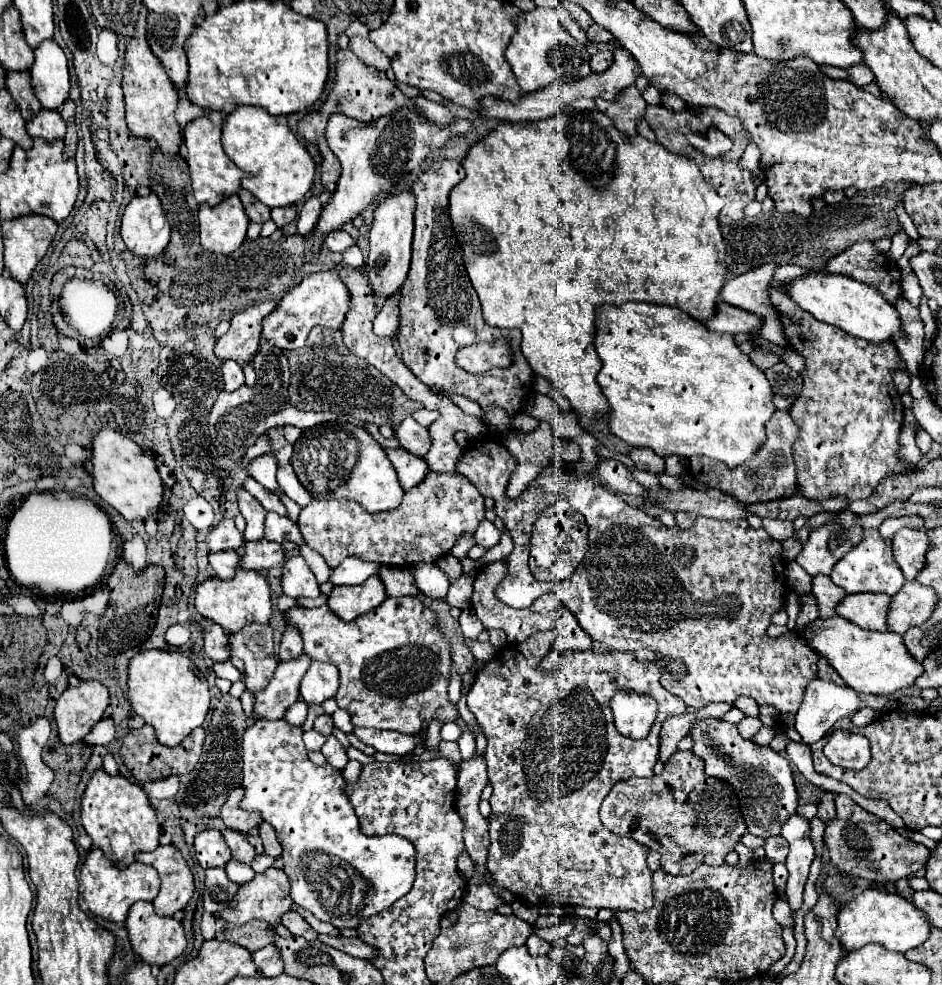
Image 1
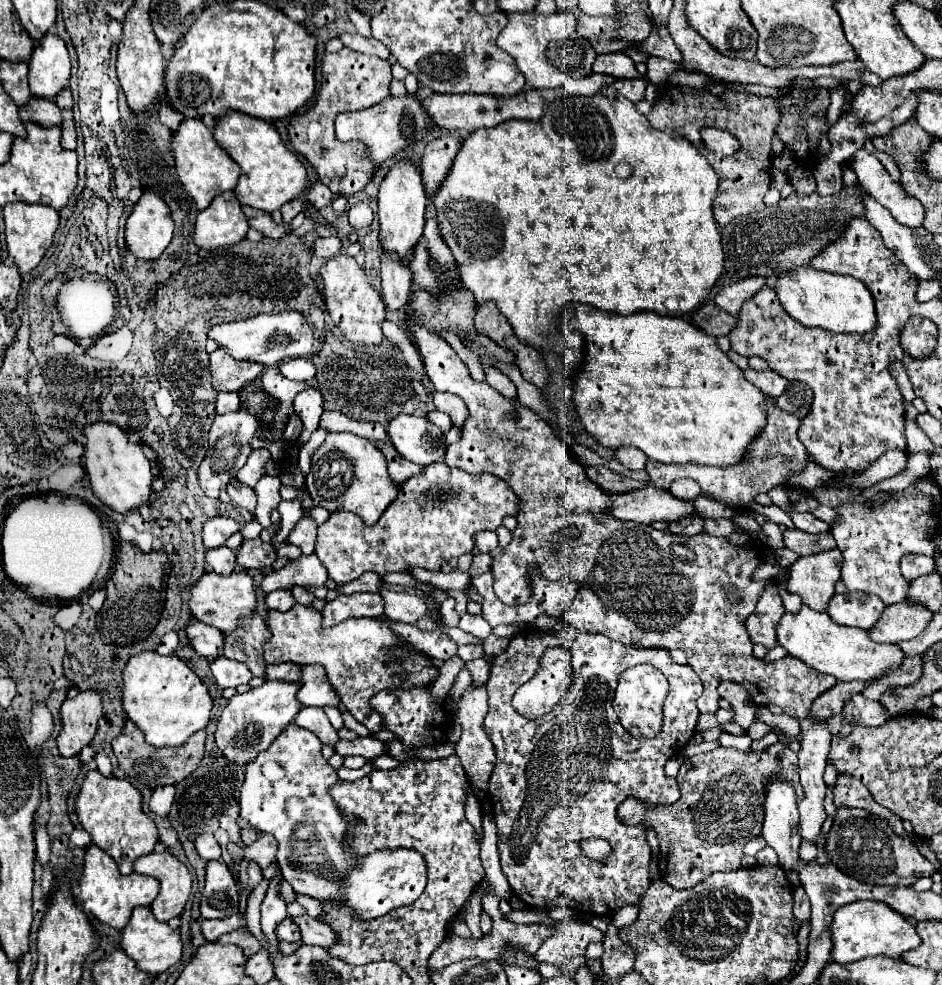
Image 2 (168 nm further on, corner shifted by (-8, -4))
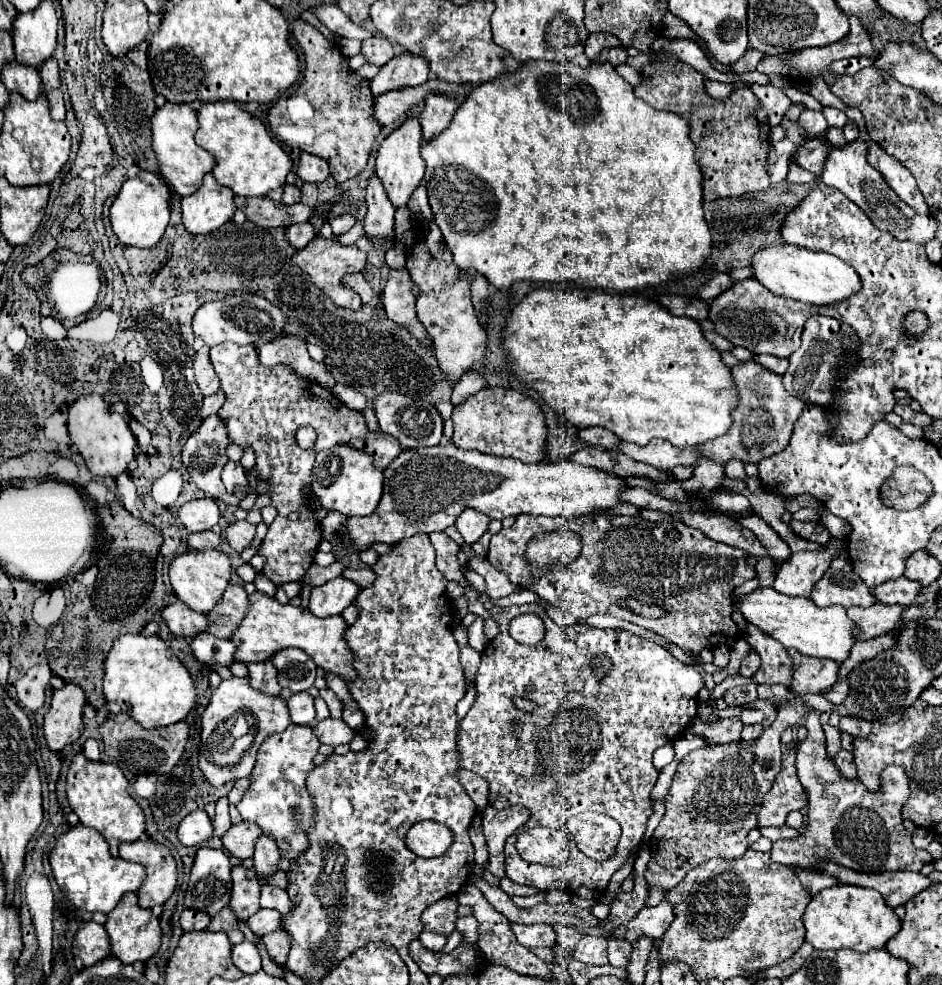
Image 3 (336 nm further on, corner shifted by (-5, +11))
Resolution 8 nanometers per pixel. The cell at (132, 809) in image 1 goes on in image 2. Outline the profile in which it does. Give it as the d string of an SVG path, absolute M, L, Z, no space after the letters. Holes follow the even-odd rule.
M90 770L76 798L76 810L82 828L92 836L96 846L116 860L120 874L130 874L134 870L134 860L150 854L158 844L158 828L142 810L140 790L136 790L128 780L114 776L106 778L98 770Z

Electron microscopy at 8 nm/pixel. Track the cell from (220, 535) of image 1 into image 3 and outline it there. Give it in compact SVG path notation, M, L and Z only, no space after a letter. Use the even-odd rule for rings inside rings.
M205 497L205 499L195 499L189 501L185 505L179 507L177 511L177 519L181 523L181 527L185 527L187 531L195 533L195 531L207 531L213 525L217 525L221 513L219 507L213 499Z

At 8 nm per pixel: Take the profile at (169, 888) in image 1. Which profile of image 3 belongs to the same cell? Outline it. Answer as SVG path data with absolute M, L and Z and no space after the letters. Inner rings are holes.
M137 839L135 843L119 845L119 857L141 863L147 871L147 877L137 891L139 907L151 909L163 905L171 897L177 885L177 861L167 847L153 839Z

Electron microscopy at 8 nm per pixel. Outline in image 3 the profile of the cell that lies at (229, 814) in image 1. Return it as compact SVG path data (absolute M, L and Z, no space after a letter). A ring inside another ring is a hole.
M221 797L217 801L217 809L215 809L215 817L213 817L213 835L223 837L229 827L231 827L231 821L229 821L229 801L227 801L227 797Z

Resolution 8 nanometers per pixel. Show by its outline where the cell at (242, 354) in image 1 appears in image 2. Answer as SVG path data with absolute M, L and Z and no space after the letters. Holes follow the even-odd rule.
M218 348L210 354L212 384L218 392L222 390L240 390L246 382L252 382L262 374L262 364L248 360L234 360L224 348Z

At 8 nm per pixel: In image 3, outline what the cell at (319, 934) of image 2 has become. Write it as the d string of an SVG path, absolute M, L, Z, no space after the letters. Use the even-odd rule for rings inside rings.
M263 883L261 885L261 907L263 909L275 909L275 911L285 915L285 913L289 913L293 903L289 901L289 895L285 889L275 887L271 883Z

